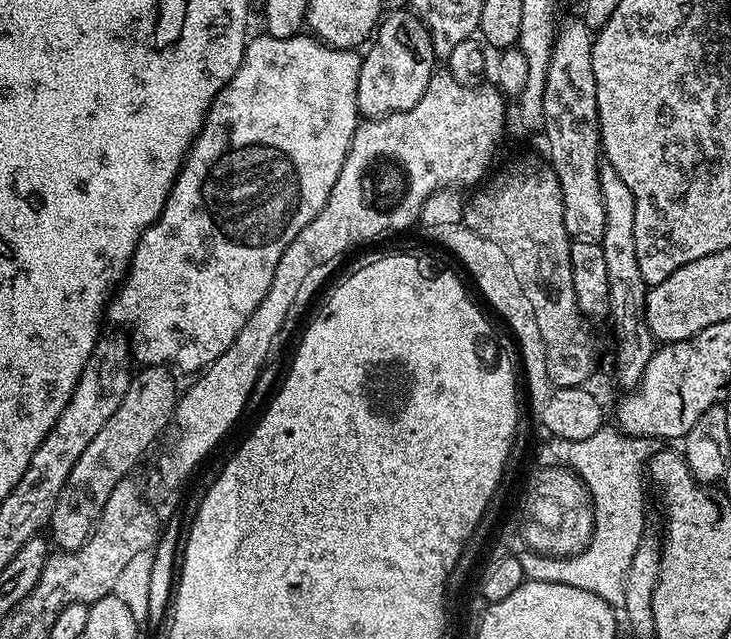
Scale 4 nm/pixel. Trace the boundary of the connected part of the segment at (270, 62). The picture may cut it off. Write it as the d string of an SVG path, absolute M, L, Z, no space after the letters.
M267 34L253 35L251 39L244 45L244 61L240 64L240 68L234 74L234 78L230 78L230 82L224 86L214 98L214 102L210 106L210 110L204 119L202 130L196 136L196 140L188 149L188 154L184 158L184 165L180 167L179 174L176 175L174 186L170 190L170 194L166 198L166 202L162 206L162 214L152 223L142 234L142 238L138 238L138 246L134 250L132 260L128 263L128 271L124 274L122 283L115 289L114 295L106 304L106 320L112 324L121 324L124 328L132 331L130 335L130 352L134 357L135 363L140 366L173 366L172 364L180 364L180 368L184 372L199 373L201 370L209 368L220 355L226 351L238 338L238 330L242 330L242 326L246 326L246 322L250 318L250 314L254 314L254 310L258 310L258 304L262 302L262 298L266 298L266 290L270 290L270 282L274 282L274 270L278 270L278 258L282 258L282 254L286 250L286 246L290 246L290 242L294 242L294 238L298 238L298 234L309 224L309 222L320 213L322 206L326 204L326 198L330 196L330 190L334 188L334 182L338 180L338 174L342 170L342 162L346 162L346 154L350 150L350 142L356 133L356 125L361 119L360 107L358 106L358 74L360 73L361 53L355 48L332 48L323 40L316 39L312 34L301 34L291 36L290 38L274 38Z

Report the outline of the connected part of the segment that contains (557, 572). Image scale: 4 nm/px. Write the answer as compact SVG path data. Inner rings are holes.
M603 426L585 440L564 440L553 437L550 447L559 453L563 460L569 464L575 464L580 472L584 473L584 479L592 486L595 492L597 515L599 523L597 525L596 541L592 541L592 548L588 553L580 556L580 560L554 560L552 563L541 564L539 560L530 558L525 564L525 577L531 580L550 581L555 584L577 586L578 589L588 590L592 594L602 597L608 604L616 606L623 603L625 578L629 572L630 562L637 552L637 547L645 535L644 529L644 471L648 460L654 454L667 451L668 442L664 439L646 438L645 436L626 436L614 426Z

